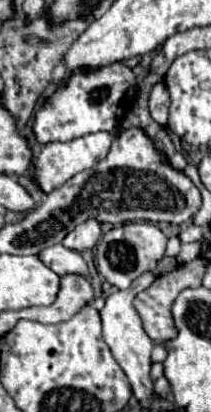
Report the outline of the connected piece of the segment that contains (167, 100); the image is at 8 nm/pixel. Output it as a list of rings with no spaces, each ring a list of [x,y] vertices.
[[[157,83],[151,91],[151,97],[149,97],[149,111],[151,111],[151,117],[161,123],[161,125],[167,125],[167,117],[169,117],[169,107],[171,107],[171,97],[167,93],[167,87],[163,83]]]

